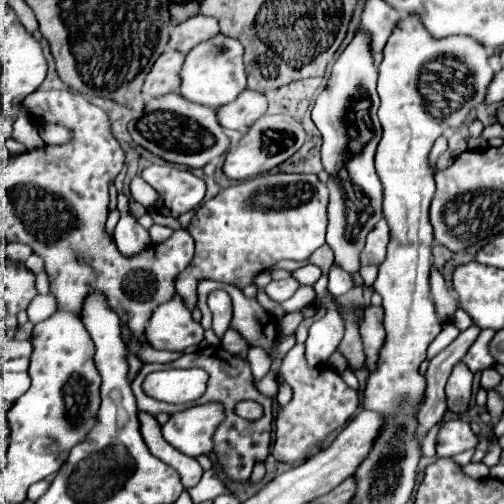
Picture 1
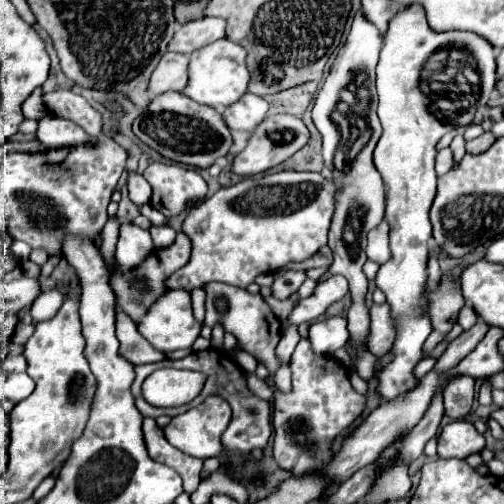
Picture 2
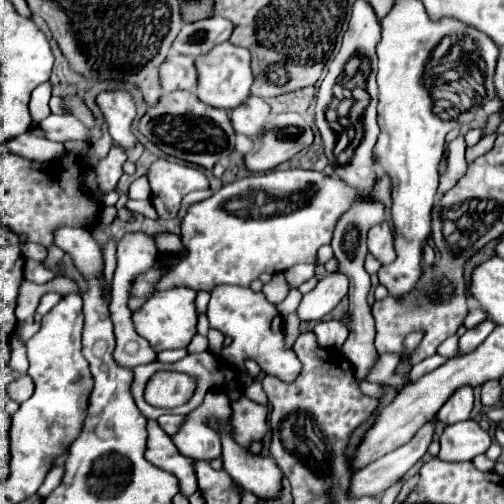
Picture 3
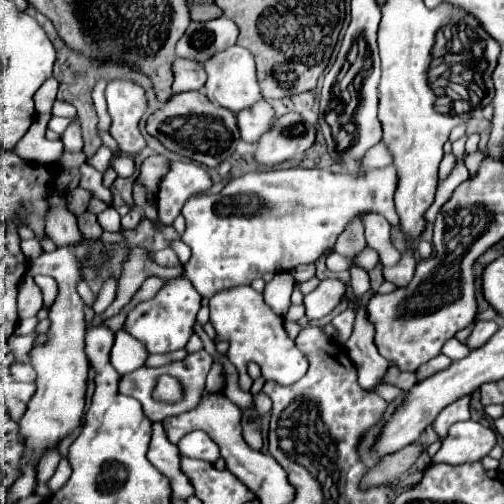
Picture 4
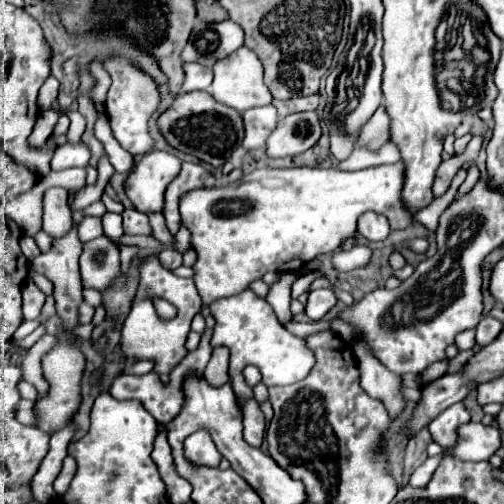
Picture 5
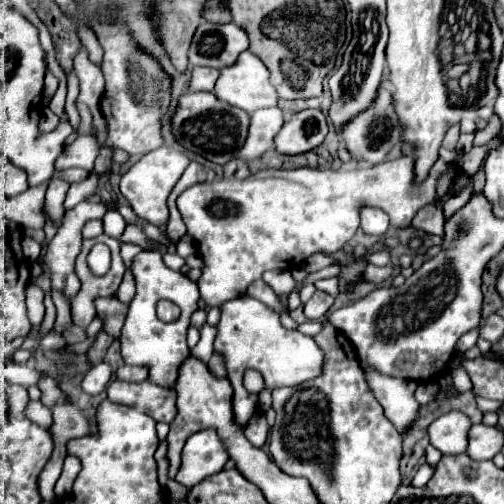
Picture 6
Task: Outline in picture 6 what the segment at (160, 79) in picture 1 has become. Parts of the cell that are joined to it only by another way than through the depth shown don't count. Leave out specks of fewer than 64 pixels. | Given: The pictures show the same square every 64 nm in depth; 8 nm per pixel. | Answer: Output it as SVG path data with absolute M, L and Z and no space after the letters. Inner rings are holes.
M196 66L192 70L192 80L190 80L190 90L214 90L214 84L218 80L218 70L216 68L200 68Z

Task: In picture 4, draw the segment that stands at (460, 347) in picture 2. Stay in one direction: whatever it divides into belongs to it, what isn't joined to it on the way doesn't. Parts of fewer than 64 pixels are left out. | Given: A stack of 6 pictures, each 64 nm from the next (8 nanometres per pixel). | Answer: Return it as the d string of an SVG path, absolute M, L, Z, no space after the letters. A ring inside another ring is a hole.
M478 320L476 324L474 324L474 330L472 330L472 334L470 334L470 338L468 338L468 348L480 348L482 344L486 344L488 340L490 340L490 336L498 330L500 326L494 322L494 320Z

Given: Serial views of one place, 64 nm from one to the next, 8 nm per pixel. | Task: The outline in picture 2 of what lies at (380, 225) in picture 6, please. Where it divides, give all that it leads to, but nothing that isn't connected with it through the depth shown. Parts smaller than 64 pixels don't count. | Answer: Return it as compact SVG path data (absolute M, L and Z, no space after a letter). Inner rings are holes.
M386 220L368 234L368 258L370 260L374 260L378 264L384 264L390 260L392 254L390 254L390 246L388 246L388 234L390 234L390 228L388 228Z

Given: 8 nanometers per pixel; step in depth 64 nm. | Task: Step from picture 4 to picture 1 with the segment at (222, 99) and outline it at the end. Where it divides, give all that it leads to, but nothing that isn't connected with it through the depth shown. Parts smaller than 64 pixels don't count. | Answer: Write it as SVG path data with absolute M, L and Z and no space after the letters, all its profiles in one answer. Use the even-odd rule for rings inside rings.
M220 34L216 40L202 42L196 48L192 48L186 54L186 62L182 66L182 86L178 88L178 94L210 108L220 108L240 96L240 92L246 88L246 72L242 64L244 48L238 40L232 40L224 34Z

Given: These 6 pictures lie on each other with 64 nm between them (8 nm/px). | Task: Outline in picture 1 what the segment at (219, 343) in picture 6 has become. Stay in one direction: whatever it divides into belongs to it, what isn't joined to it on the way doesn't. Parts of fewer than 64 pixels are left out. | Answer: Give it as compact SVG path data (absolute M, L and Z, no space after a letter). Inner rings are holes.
M204 280L197 287L197 307L202 310L202 322L200 324L204 328L212 326L212 312L206 304L206 298L212 290L226 290L230 295L232 306L234 306L234 314L232 314L232 330L238 330L238 334L248 342L248 346L260 346L264 348L268 354L272 350L272 344L278 338L278 326L276 326L276 318L266 312L256 298L246 298L242 294L240 288L232 284L224 284L224 282L210 282ZM174 294L172 300L160 304L150 316L146 340L156 350L182 352L202 340L202 326L192 320L192 312L186 308L184 300Z

